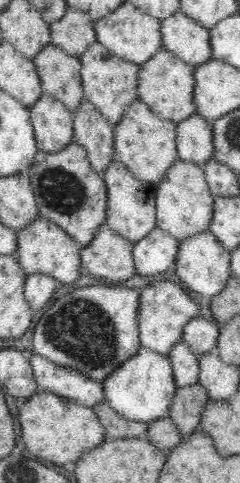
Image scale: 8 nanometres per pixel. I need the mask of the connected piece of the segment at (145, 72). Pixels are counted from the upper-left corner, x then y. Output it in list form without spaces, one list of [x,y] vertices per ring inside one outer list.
[[[161,49],[153,58],[138,66],[137,89],[138,98],[153,110],[158,117],[166,118],[174,123],[196,114],[193,104],[194,67],[183,62],[167,49]]]

